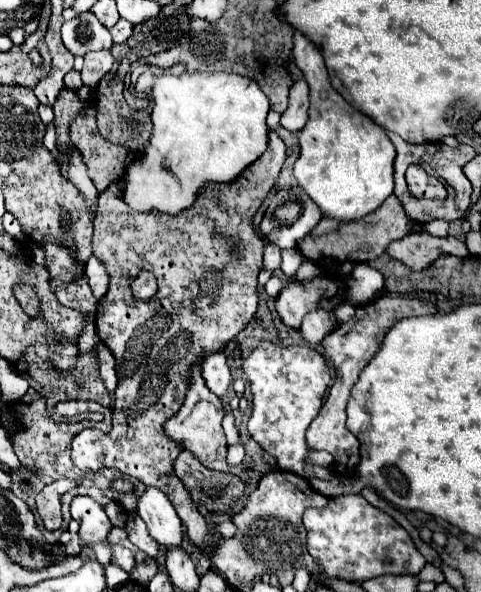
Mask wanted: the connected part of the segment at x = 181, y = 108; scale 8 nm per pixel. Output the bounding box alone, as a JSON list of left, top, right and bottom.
[122,73,270,215]

